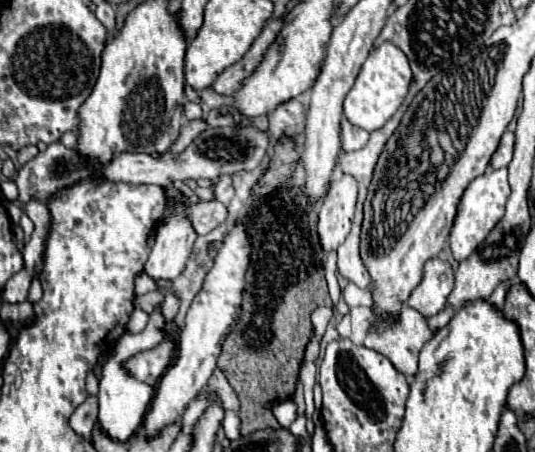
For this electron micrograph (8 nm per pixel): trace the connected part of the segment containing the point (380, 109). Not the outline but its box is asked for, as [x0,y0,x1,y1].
[343,43,411,131]

